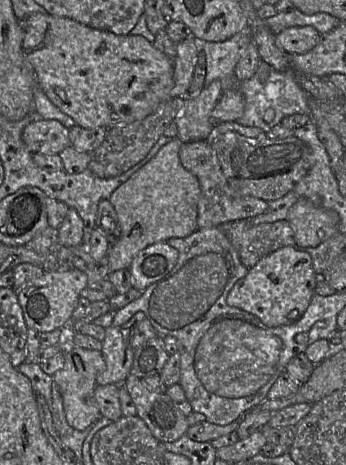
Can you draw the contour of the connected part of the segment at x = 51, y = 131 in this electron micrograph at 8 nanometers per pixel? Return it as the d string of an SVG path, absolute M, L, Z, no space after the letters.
M54 119L31 122L23 129L22 140L32 153L60 154L71 145L69 129Z

